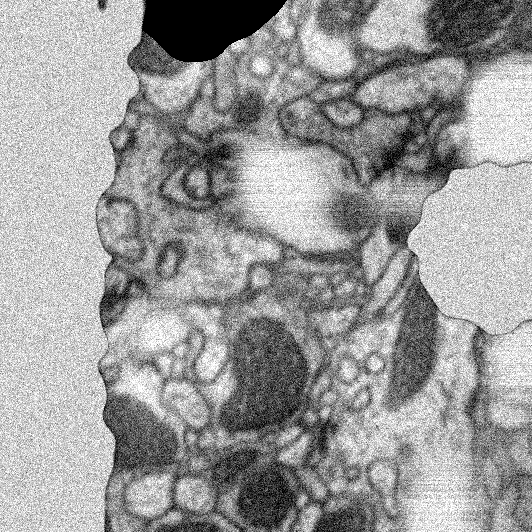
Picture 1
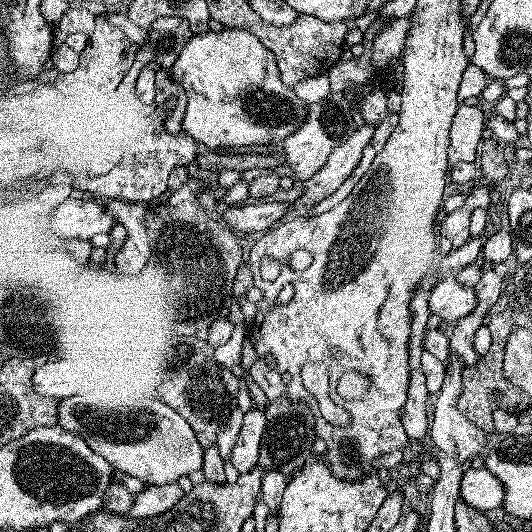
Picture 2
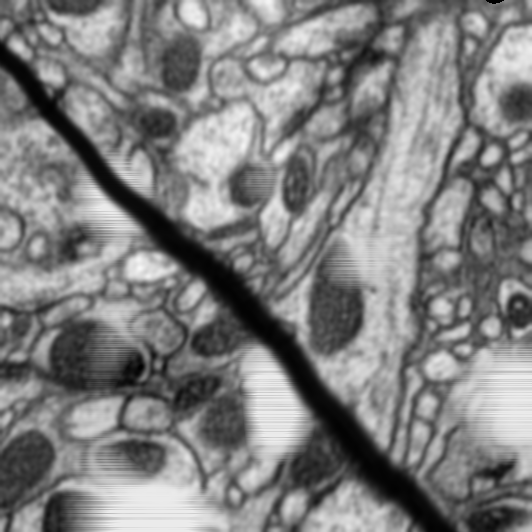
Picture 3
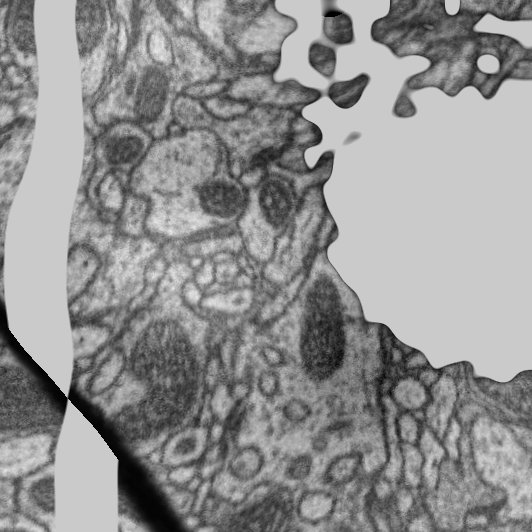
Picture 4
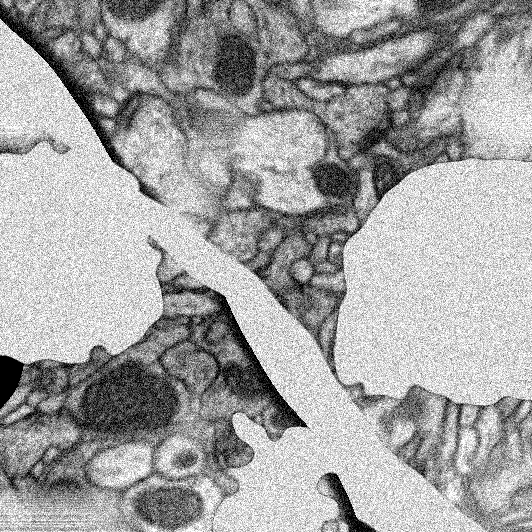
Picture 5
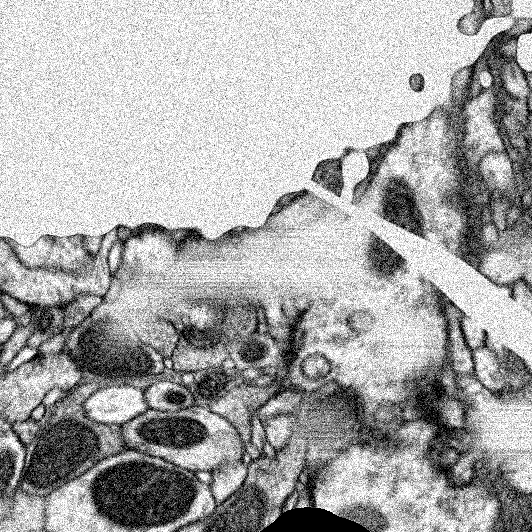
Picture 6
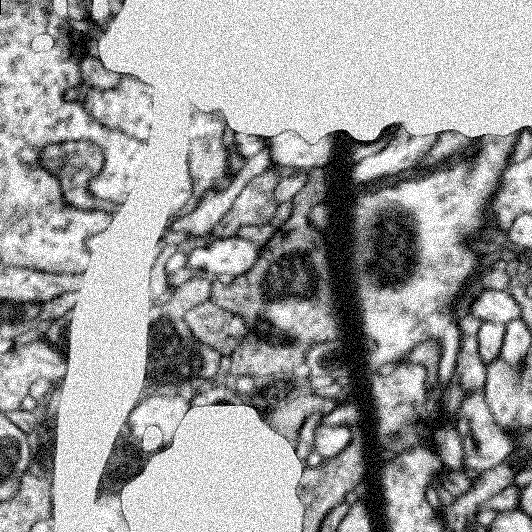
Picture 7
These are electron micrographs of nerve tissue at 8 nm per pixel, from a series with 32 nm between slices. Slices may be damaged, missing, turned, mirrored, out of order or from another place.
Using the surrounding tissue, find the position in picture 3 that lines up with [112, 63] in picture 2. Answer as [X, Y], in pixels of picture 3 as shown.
[93, 128]

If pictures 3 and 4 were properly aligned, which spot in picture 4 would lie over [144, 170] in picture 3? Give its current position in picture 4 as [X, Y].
[112, 192]

